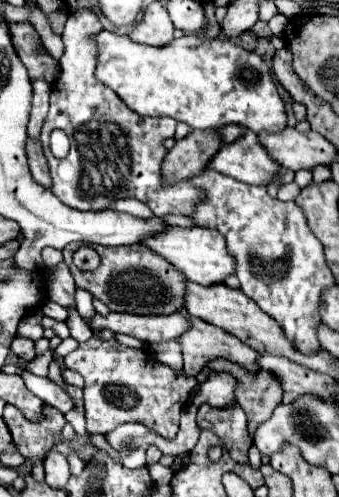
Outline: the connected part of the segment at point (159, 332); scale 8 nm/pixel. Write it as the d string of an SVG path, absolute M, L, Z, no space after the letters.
M110 312L108 316L96 314L90 328L92 330L110 328L114 332L134 336L134 338L142 340L144 344L162 344L162 342L174 340L176 336L180 336L180 332L184 332L184 328L188 328L188 322L176 314L138 316L138 314Z

